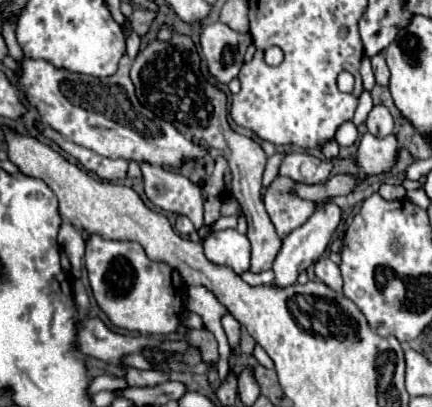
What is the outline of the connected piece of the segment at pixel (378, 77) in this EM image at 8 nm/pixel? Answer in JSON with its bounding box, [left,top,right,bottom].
[371,53,389,85]

